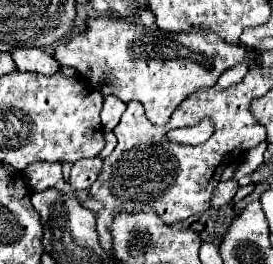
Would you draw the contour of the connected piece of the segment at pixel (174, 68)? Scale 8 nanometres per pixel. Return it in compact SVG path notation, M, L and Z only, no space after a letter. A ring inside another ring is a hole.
M87 16L85 30L55 46L53 58L59 66L75 68L103 96L117 96L123 102L137 100L143 104L147 118L163 126L173 110L189 94L201 88L215 86L219 76L243 62L247 48L241 44L223 42L213 30L193 28L189 32L167 34L157 26L143 26L125 18Z

